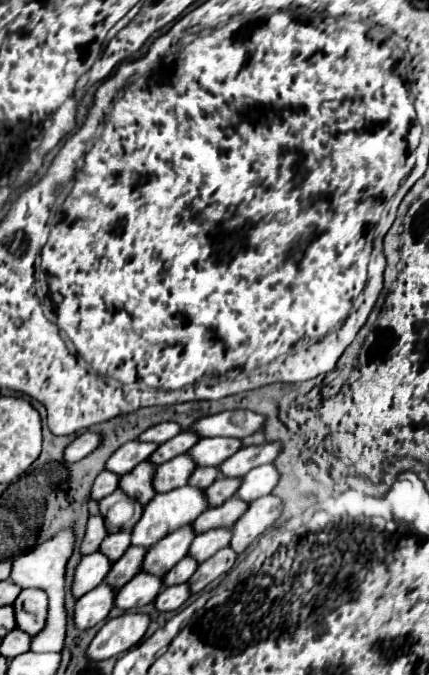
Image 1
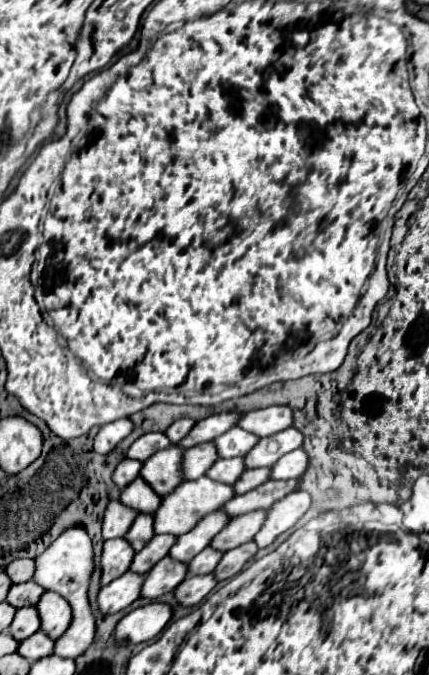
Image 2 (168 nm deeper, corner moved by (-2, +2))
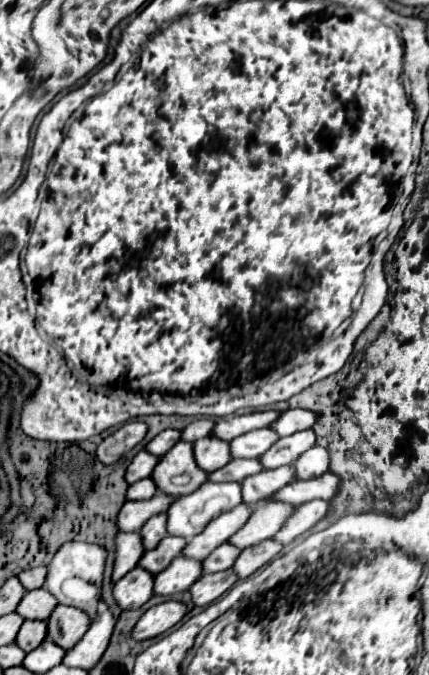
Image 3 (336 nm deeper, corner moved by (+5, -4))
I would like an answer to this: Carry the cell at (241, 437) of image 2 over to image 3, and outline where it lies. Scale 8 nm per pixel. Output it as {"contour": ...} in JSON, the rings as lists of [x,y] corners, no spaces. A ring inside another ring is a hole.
{"contour":[[[267,427],[267,429],[241,435],[239,439],[233,439],[229,445],[231,445],[233,457],[261,457],[277,441],[279,441],[279,435]]]}

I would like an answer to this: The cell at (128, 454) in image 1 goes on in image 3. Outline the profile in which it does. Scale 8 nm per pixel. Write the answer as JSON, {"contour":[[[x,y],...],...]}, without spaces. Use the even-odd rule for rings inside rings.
{"contour":[[[169,429],[169,431],[163,431],[163,433],[159,433],[151,443],[147,443],[147,451],[149,453],[153,453],[153,455],[157,455],[157,457],[163,457],[175,443],[179,443],[181,441],[181,431],[177,431],[177,429]]]}

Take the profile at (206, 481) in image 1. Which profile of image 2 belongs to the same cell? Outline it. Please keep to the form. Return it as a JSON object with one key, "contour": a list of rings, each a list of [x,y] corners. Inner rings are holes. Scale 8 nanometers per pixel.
{"contour":[[[234,457],[234,459],[218,459],[208,471],[206,471],[206,477],[214,479],[214,481],[220,481],[220,483],[228,483],[232,485],[238,475],[244,471],[244,459],[240,457]]]}

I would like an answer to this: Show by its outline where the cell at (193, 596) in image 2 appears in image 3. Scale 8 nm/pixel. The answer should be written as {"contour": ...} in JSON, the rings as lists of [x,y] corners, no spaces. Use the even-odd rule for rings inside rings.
{"contour":[[[227,569],[223,573],[205,573],[199,583],[191,587],[193,603],[195,605],[209,605],[215,599],[219,599],[225,591],[229,591],[239,581],[237,573],[233,569]]]}

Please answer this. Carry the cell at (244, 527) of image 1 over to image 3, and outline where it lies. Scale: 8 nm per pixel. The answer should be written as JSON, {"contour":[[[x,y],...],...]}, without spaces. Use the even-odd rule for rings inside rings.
{"contour":[[[311,501],[311,503],[299,505],[295,509],[295,515],[291,515],[291,519],[287,521],[287,527],[283,527],[283,531],[279,531],[275,539],[279,539],[279,543],[283,545],[289,545],[299,535],[313,529],[327,515],[329,509],[331,509],[329,501]]]}

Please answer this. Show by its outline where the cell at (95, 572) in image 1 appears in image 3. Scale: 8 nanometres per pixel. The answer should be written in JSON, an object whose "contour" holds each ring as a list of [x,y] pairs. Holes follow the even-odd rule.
{"contour":[[[119,533],[117,535],[117,557],[113,567],[113,583],[117,583],[123,575],[139,565],[145,547],[139,533]]]}

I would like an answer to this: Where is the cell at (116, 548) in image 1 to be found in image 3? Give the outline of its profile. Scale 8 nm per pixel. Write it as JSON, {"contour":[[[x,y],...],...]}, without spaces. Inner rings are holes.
{"contour":[[[167,513],[151,517],[141,529],[145,549],[155,549],[165,535],[167,535]]]}

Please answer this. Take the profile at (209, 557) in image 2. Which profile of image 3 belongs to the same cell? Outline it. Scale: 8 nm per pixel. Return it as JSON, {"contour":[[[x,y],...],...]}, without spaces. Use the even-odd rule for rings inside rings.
{"contour":[[[225,543],[223,547],[217,547],[205,561],[205,573],[217,573],[217,571],[225,571],[225,569],[233,567],[239,553],[241,553],[241,549],[237,549],[231,543]]]}

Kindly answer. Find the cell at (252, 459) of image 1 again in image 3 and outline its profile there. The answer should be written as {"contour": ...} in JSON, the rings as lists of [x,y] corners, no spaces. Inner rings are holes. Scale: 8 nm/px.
{"contour":[[[311,429],[299,431],[295,435],[279,439],[279,443],[275,443],[275,447],[271,447],[271,451],[261,455],[259,459],[265,465],[265,469],[277,469],[281,465],[293,463],[295,459],[299,459],[301,453],[305,453],[313,445],[315,445],[315,431]]]}

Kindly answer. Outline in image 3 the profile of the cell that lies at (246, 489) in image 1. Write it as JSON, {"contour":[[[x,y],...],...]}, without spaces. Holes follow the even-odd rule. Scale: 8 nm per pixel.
{"contour":[[[315,445],[311,451],[305,451],[295,463],[293,467],[299,471],[299,479],[315,479],[323,473],[329,471],[329,449]]]}

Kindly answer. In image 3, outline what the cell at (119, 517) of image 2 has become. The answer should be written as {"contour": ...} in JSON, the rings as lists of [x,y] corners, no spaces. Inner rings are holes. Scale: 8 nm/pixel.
{"contour":[[[157,491],[151,499],[127,501],[119,513],[119,531],[139,531],[149,517],[165,513],[175,499],[177,497],[173,495],[163,495]]]}

